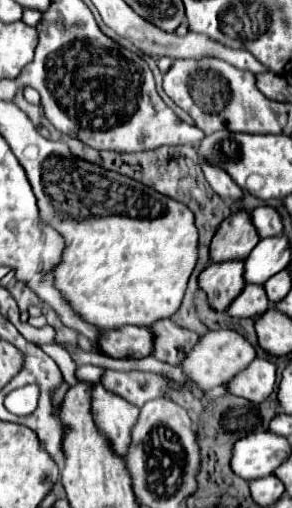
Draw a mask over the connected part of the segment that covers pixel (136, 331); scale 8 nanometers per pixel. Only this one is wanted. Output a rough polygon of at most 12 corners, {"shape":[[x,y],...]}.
{"shape":[[140,326],[104,332],[96,346],[110,358],[152,354],[152,332]]}

